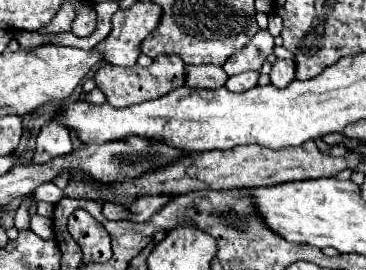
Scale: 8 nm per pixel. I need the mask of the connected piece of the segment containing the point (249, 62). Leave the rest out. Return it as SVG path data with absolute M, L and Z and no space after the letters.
M260 29L254 39L240 51L236 51L224 65L222 69L228 75L238 75L248 69L260 69L262 61L272 53L274 47L274 37L268 33L268 29Z

